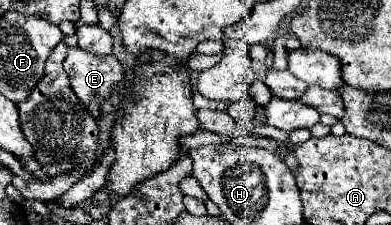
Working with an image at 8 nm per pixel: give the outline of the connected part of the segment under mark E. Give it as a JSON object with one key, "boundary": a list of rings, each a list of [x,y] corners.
{"boundary":[[[79,45],[67,49],[63,67],[71,79],[75,95],[95,117],[101,115],[101,105],[117,89],[117,83],[123,83],[123,67],[115,55],[97,57]]]}

